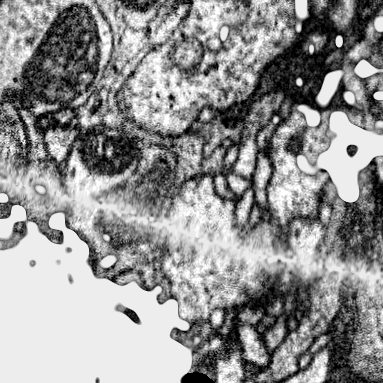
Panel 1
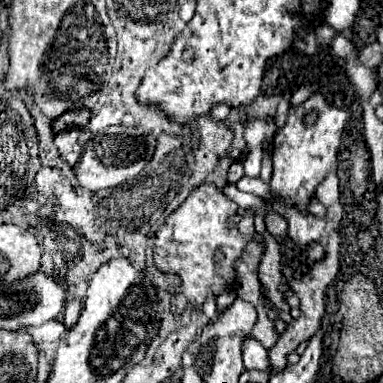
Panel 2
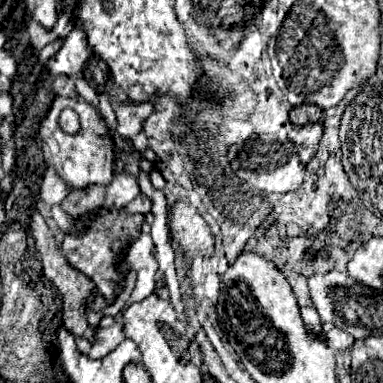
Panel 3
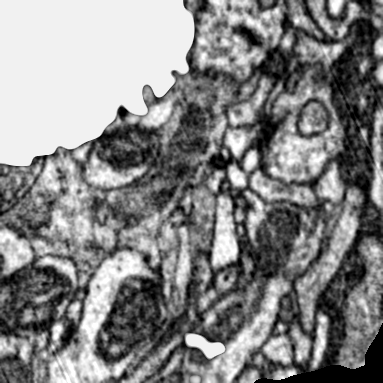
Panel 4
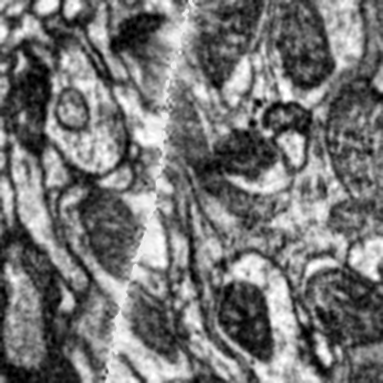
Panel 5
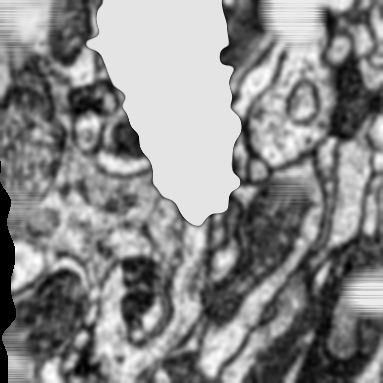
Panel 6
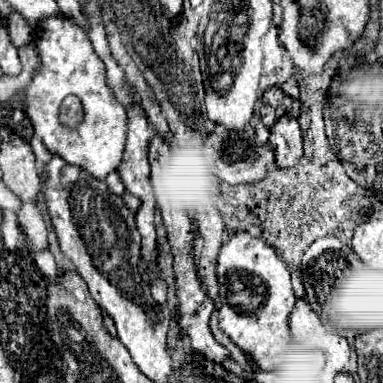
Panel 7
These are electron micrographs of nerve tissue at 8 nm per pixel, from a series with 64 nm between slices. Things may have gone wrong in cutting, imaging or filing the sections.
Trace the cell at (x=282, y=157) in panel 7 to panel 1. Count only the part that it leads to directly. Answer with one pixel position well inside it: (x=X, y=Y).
(x=59, y=139)

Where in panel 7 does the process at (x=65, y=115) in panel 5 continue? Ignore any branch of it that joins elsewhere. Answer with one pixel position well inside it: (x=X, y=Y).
(x=70, y=113)

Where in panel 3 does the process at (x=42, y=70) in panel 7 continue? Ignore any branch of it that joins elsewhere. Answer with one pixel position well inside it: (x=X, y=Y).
(x=77, y=160)

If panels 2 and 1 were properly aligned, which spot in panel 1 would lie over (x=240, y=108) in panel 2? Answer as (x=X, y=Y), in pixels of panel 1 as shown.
(x=228, y=105)

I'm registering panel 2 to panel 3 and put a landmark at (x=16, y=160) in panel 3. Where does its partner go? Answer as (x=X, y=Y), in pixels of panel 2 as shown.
(x=362, y=157)

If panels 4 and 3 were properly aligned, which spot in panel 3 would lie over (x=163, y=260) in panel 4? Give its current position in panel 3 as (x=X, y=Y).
(x=214, y=255)

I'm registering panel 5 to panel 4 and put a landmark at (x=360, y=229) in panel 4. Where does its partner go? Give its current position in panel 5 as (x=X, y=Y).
(x=24, y=222)

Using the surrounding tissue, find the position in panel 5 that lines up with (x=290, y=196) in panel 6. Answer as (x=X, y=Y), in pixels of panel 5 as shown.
(x=91, y=201)

